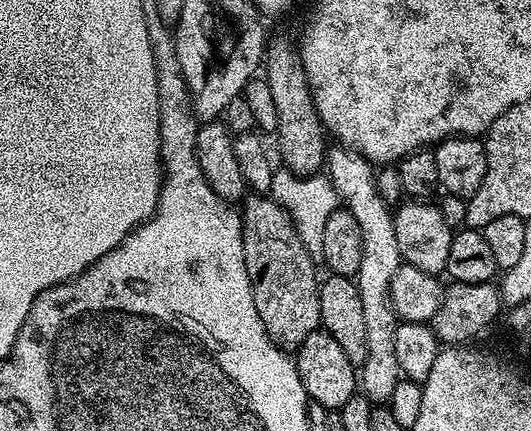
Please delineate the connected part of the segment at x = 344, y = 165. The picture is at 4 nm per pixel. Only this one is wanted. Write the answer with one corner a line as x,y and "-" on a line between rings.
333,148
327,153
328,181
333,185
344,208
355,215
359,231
363,231
363,263
359,263
355,280
359,299
363,299
363,324
367,326
367,359
359,367
359,389
368,401
388,403
391,391
402,380
399,359
395,359
395,331
399,318
389,299
391,279
395,279
395,271
399,271
403,264
399,243
395,239
394,210
380,197
376,185
377,174
371,162
354,149

